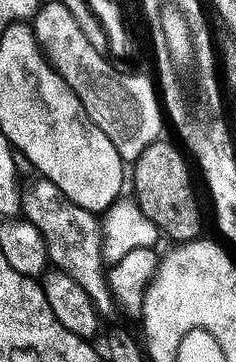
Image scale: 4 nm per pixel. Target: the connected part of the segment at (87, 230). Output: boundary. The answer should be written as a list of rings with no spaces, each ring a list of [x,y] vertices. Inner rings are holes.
[[[44,178],[38,181],[38,184],[24,189],[23,216],[38,228],[39,234],[46,240],[52,267],[73,278],[90,295],[91,302],[102,317],[118,315],[119,305],[112,289],[109,288],[102,221],[94,213],[83,210],[83,206],[71,202],[71,198],[67,198],[67,194],[59,190],[59,186]]]

